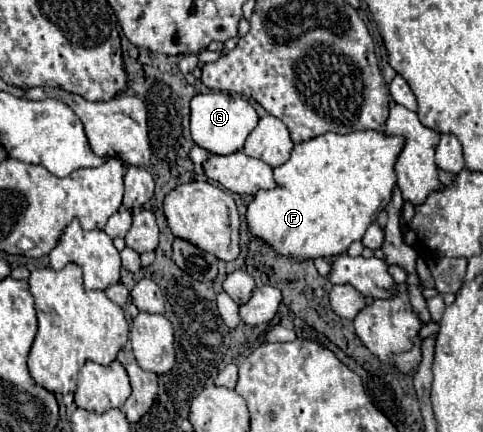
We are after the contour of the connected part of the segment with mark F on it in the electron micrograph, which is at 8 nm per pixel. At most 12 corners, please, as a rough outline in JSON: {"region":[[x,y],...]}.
{"region":[[325,133],[273,169],[251,235],[297,261],[363,239],[401,137]]}

